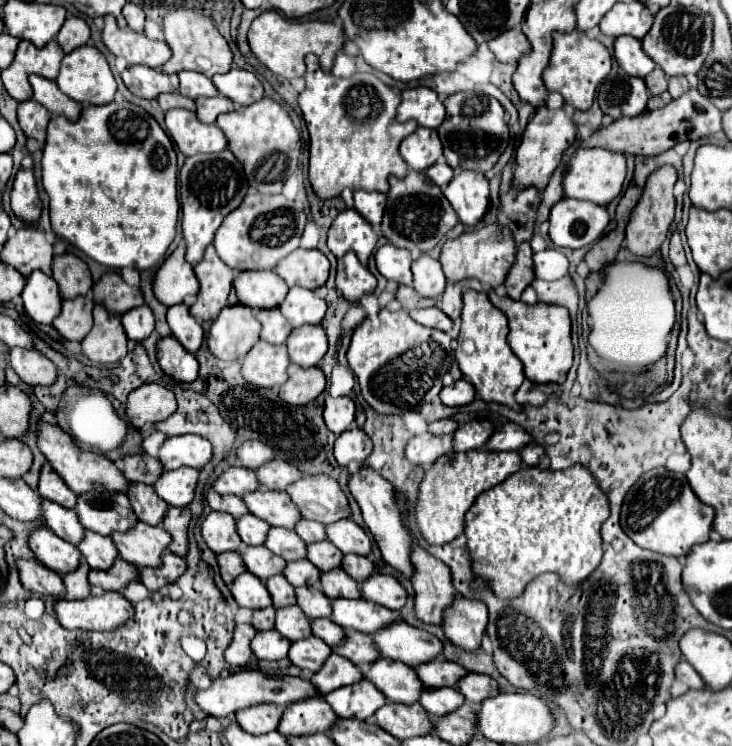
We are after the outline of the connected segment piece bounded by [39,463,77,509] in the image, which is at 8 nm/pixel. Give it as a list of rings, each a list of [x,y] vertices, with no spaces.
[[[45,463],[41,469],[39,495],[53,503],[59,503],[61,507],[67,507],[67,509],[75,509],[75,505],[77,505],[77,495],[65,485],[63,479],[59,479],[59,475],[53,471],[53,467],[49,463]]]

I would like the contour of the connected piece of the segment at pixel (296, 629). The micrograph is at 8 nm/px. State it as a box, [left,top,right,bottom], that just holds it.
[275,605,313,641]

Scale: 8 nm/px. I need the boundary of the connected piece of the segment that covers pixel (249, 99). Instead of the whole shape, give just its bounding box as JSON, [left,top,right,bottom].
[213,69,263,107]

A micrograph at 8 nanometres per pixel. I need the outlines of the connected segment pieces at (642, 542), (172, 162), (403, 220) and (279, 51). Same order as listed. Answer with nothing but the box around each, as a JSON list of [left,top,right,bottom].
[[621,467,715,557],[41,101,179,271],[381,171,457,253],[249,11,345,79]]

